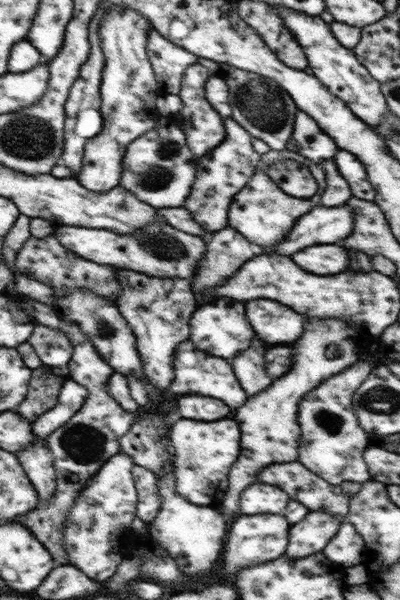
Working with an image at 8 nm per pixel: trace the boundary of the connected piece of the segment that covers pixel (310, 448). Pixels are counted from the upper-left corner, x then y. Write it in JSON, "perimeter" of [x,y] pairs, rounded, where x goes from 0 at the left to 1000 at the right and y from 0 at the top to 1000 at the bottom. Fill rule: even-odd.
{"perimeter":[[[893,602],[773,652],[743,675],[743,705],[755,722],[740,767],[833,808],[853,808],[858,802],[923,802],[923,785],[908,768],[908,748],[918,748],[918,725],[898,712],[878,665],[930,613],[913,602]]]}

